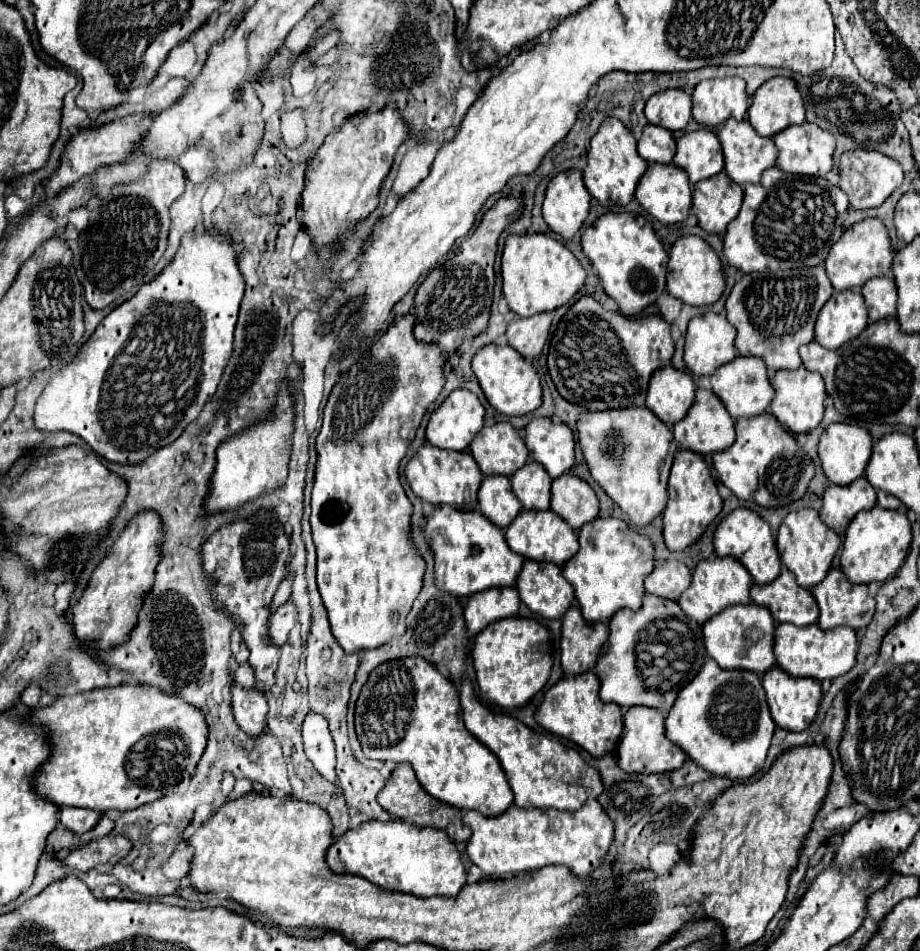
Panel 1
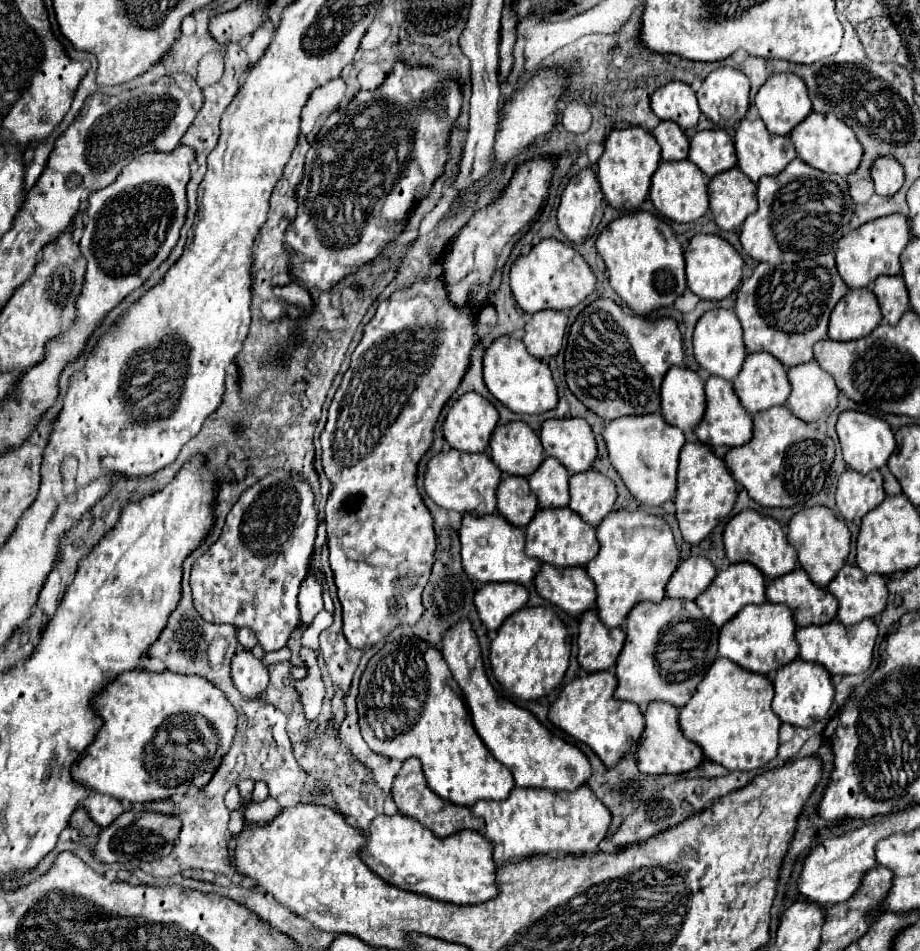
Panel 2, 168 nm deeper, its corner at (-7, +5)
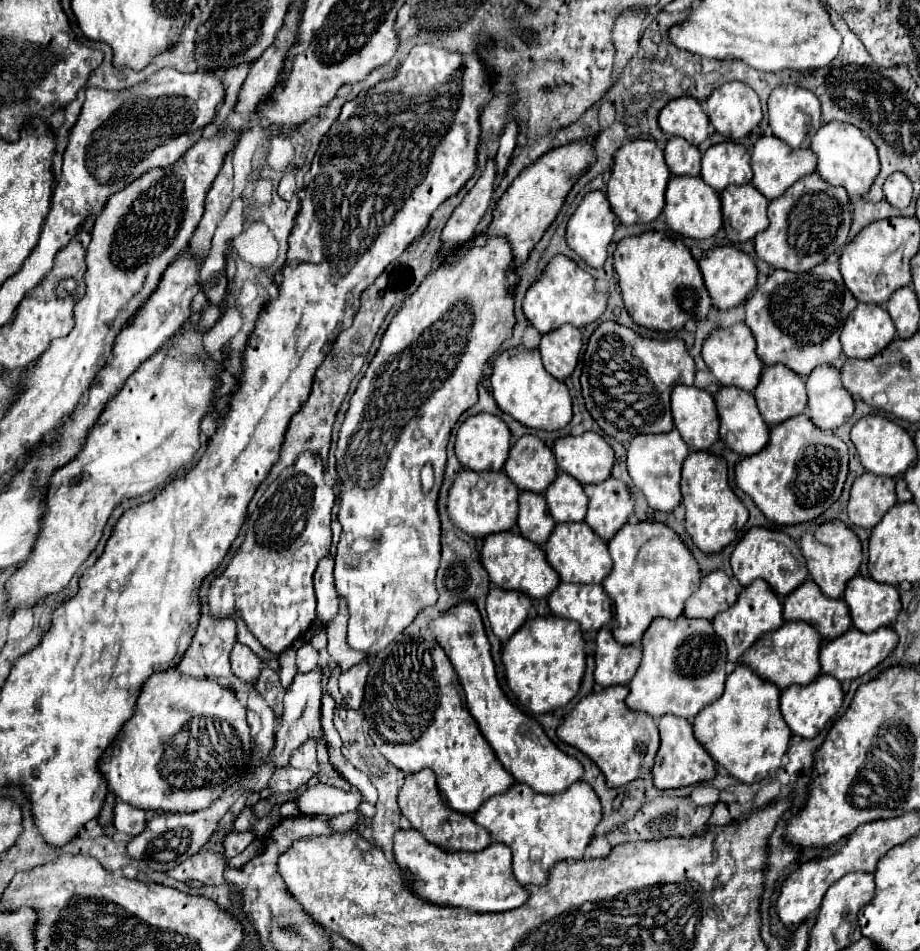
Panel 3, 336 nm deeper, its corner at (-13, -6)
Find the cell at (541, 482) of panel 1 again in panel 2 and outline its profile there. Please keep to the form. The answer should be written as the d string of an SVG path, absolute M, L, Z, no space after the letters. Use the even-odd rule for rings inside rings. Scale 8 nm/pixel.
M545 458L541 468L529 476L529 486L539 500L539 508L563 508L569 502L569 472L567 468L555 460Z

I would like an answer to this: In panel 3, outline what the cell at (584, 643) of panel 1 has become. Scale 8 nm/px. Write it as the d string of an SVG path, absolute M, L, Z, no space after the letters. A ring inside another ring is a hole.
M603 627L597 633L597 649L595 649L595 683L601 687L609 687L609 685L627 685L637 667L641 663L641 647L637 645L621 645L613 639L611 629Z

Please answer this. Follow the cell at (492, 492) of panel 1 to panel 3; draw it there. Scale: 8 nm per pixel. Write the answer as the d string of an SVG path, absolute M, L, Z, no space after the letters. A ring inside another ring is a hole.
M523 491L519 495L519 531L523 537L531 539L537 545L543 545L553 527L555 527L555 519L551 519L551 513L547 511L547 503L543 499L543 495L539 493L531 493L531 491Z

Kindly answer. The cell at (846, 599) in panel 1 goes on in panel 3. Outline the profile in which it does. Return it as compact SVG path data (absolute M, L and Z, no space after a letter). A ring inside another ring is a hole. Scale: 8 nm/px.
M855 575L843 593L849 605L853 625L863 633L871 633L879 627L889 627L901 611L899 591L893 585L883 585L871 577Z

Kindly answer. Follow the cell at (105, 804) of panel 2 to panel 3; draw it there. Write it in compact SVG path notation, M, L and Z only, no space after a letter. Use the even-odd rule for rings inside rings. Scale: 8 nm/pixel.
M117 801L113 825L115 825L117 831L127 833L129 837L139 835L145 829L145 825L147 825L147 811L131 807L131 805L123 803L123 801Z

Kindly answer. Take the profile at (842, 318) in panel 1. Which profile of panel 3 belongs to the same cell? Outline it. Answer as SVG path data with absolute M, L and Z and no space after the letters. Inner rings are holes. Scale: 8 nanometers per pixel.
M859 303L843 327L841 345L845 357L867 359L883 351L893 337L895 323L887 309L881 305Z

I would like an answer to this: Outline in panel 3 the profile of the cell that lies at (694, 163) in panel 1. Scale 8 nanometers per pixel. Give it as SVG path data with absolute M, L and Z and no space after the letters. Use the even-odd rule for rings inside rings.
M723 141L703 153L701 179L721 193L727 185L745 185L751 181L751 157L741 143Z

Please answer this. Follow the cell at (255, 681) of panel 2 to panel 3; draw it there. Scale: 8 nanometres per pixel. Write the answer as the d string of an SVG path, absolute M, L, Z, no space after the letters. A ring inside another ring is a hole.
M237 641L235 647L231 649L231 667L239 679L247 683L255 683L261 671L261 659L247 645Z

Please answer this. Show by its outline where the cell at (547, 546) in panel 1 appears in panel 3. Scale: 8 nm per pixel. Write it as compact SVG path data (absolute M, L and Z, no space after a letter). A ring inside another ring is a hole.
M559 523L545 543L545 555L561 581L569 583L601 583L613 567L607 543L587 527L587 523Z

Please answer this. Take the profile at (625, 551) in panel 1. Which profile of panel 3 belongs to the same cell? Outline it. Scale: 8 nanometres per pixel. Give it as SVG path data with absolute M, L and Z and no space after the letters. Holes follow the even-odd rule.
M625 523L609 541L609 551L613 557L613 571L603 579L603 589L611 597L615 609L617 623L611 623L611 631L619 643L637 645L653 619L677 619L683 615L685 601L699 589L701 571L689 547L663 523Z

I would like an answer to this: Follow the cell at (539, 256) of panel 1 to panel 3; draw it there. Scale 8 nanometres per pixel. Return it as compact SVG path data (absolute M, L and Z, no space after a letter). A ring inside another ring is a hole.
M557 255L551 259L551 263L541 273L541 279L529 287L523 299L523 313L541 335L549 333L551 329L555 331L565 323L585 327L597 321L605 313L605 309L607 309L607 295L599 293L595 289L595 279L565 255Z

